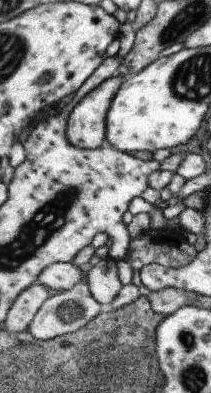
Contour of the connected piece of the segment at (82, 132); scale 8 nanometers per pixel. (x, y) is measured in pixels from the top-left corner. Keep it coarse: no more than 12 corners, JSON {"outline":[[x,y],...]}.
{"outline":[[123,79],[88,91],[67,116],[73,147],[105,141],[105,115]]}

